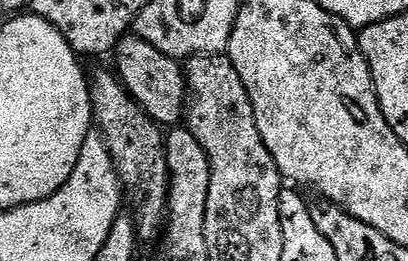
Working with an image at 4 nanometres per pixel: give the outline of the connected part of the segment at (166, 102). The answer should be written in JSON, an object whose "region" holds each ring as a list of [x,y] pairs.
{"region":[[[137,35],[122,38],[116,50],[118,66],[116,72],[122,79],[122,85],[132,95],[132,99],[153,121],[163,127],[174,127],[183,120],[184,106],[188,100],[186,75],[183,66],[175,58],[164,55],[152,43],[140,39]]]}

